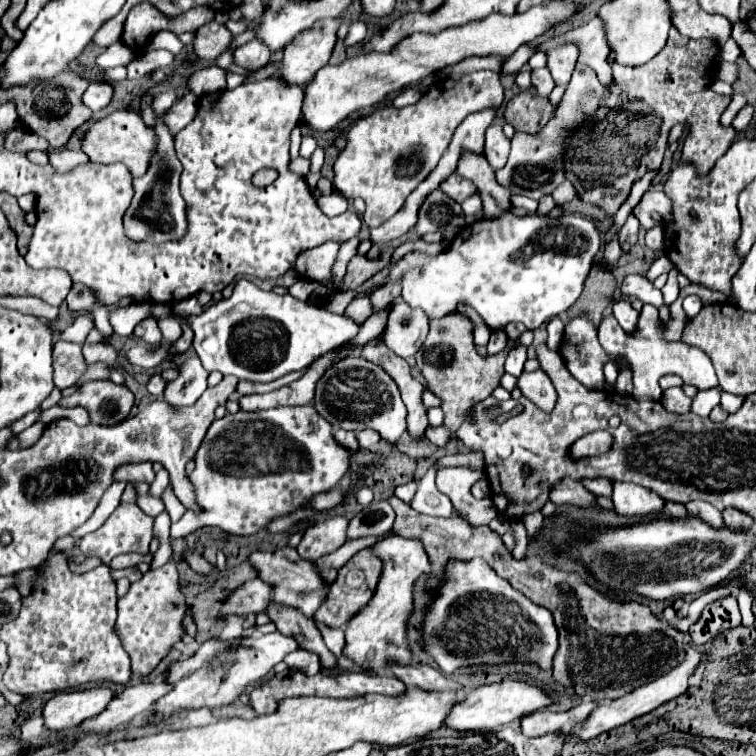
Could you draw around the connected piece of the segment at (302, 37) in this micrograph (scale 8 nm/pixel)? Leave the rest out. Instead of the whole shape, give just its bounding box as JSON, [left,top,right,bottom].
[283,19,339,85]

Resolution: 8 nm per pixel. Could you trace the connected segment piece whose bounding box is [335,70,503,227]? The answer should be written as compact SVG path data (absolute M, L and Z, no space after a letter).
M481 70L461 79L432 84L423 97L403 109L383 107L357 119L345 133L347 145L335 163L335 187L345 197L361 197L367 203L363 215L369 227L379 227L393 217L407 195L437 167L457 125L471 113L499 109L503 101L500 75Z

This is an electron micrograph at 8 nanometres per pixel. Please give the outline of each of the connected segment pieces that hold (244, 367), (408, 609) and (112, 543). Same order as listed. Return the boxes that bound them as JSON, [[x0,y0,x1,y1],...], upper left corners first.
[[185,279,359,383],[345,535,431,669],[79,503,153,565]]

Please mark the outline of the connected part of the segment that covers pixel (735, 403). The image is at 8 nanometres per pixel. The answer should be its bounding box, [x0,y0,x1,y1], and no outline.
[721,393,745,413]

